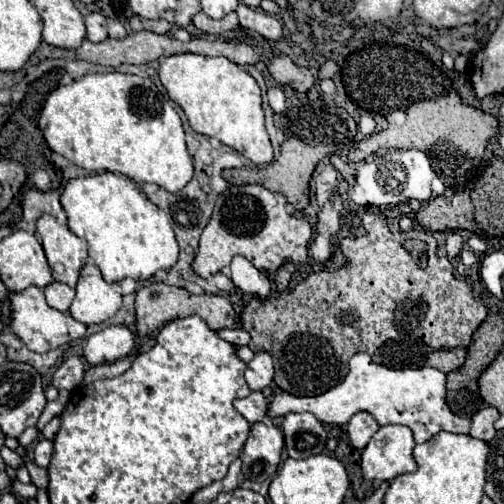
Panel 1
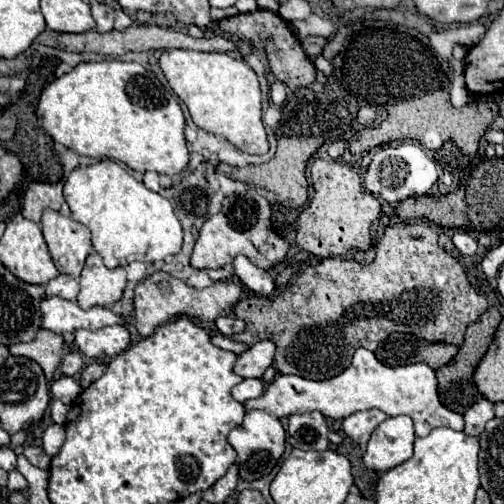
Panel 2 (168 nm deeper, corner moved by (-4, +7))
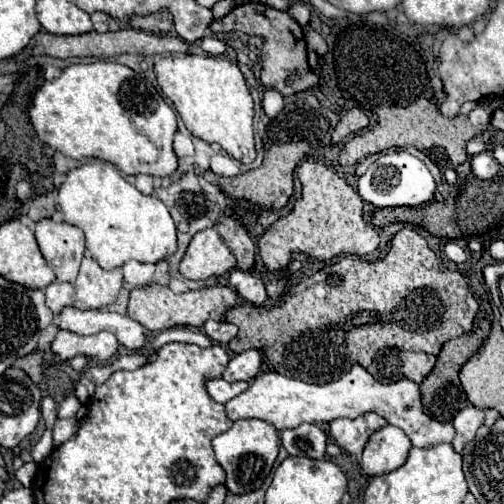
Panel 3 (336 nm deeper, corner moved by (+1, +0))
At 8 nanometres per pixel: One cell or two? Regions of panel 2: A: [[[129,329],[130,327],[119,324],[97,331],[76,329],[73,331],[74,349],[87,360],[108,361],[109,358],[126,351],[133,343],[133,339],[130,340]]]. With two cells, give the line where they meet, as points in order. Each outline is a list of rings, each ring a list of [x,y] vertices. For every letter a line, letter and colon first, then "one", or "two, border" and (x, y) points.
A: one

